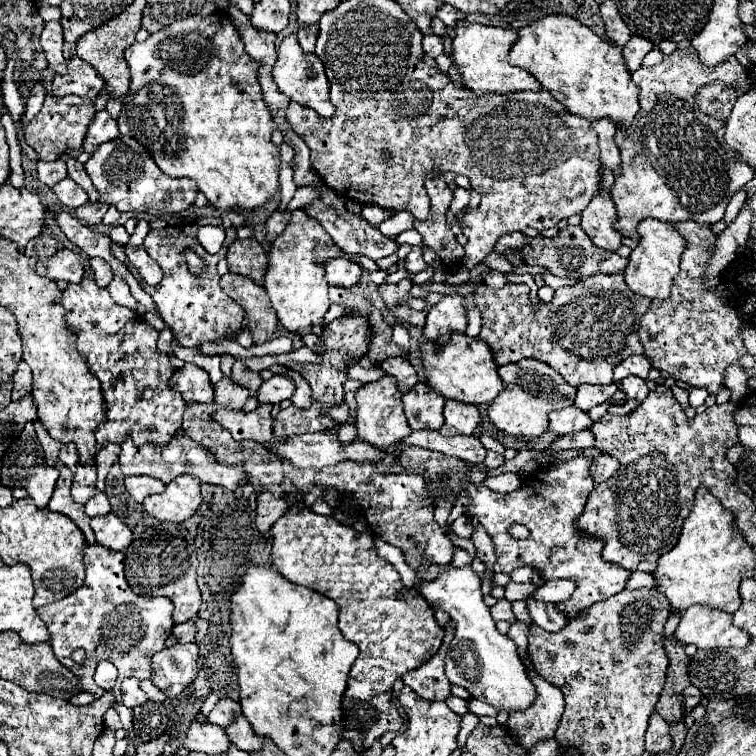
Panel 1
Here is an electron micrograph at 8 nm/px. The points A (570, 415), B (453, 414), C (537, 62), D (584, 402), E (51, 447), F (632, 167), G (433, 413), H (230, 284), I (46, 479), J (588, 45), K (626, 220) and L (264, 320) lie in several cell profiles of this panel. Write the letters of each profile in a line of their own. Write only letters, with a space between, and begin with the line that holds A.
A
B
C J
D
E
F K
G
H L
I

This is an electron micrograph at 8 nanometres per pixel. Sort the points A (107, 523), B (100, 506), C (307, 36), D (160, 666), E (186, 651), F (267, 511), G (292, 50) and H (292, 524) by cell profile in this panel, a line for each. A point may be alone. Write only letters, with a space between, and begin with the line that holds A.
A
B
C
D E
F
G
H

